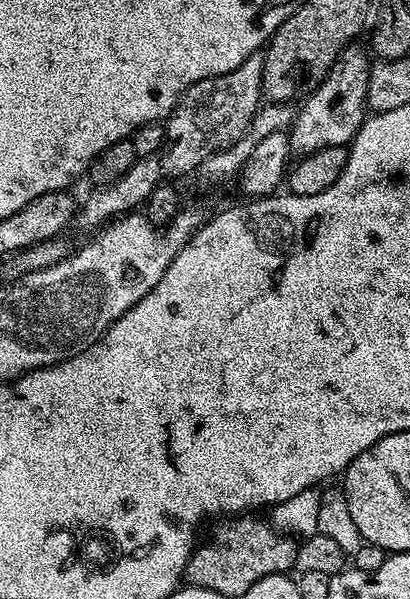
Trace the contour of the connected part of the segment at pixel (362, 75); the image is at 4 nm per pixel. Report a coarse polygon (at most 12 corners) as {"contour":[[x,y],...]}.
{"contour":[[349,47],[297,108],[297,154],[347,146],[366,120],[367,48]]}

